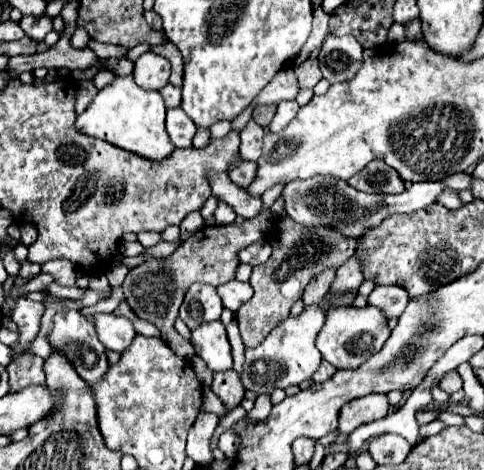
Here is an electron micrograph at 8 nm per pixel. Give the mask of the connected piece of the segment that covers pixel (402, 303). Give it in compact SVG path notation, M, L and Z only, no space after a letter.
M376 286L368 296L368 304L382 310L382 314L390 320L398 318L404 312L408 304L408 294L400 286Z

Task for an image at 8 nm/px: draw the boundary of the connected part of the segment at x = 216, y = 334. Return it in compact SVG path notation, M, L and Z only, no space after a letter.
M220 320L216 322L204 322L198 328L190 330L190 342L196 348L196 354L208 364L210 370L220 372L232 368L232 354L230 354L230 342L224 330L224 324Z

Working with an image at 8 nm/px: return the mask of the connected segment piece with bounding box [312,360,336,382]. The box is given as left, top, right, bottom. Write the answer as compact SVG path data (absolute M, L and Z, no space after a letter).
M322 360L320 368L318 368L318 370L316 370L316 374L312 376L312 380L314 380L314 382L324 382L324 380L328 380L334 372L336 372L336 368L334 368L330 362Z

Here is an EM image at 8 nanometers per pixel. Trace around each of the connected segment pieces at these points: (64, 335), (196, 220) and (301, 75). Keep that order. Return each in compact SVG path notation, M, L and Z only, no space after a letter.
M62 308L54 314L54 328L48 334L48 344L52 350L60 352L62 356L68 358L68 362L74 366L74 370L78 372L78 376L90 384L98 382L106 370L108 370L108 360L106 360L106 352L102 342L96 336L94 326L80 314L80 310L74 308Z
M192 212L192 214L188 214L186 218L184 218L184 222L180 224L180 230L182 230L182 236L180 236L180 242L184 242L192 232L196 232L196 230L200 230L204 226L204 220L202 220L202 216L200 216L200 212Z
M306 60L304 64L294 66L294 72L296 72L300 88L314 88L318 84L318 80L322 78L320 68L318 68L318 60Z

